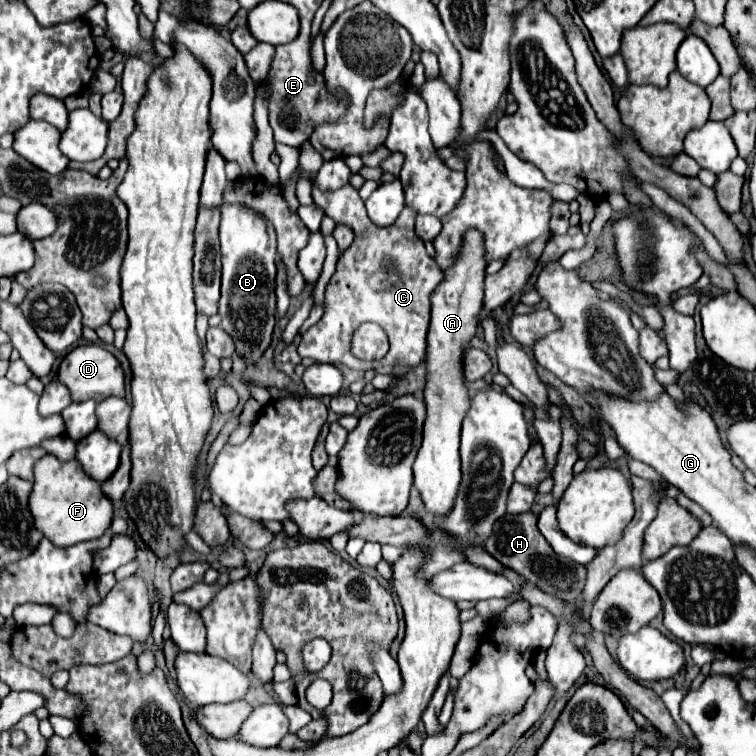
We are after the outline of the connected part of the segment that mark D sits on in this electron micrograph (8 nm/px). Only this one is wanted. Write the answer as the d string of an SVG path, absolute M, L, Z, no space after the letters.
M82 344L68 352L58 368L58 380L70 390L72 400L106 400L108 396L120 396L124 398L124 370L120 368L120 362L102 346L98 344Z

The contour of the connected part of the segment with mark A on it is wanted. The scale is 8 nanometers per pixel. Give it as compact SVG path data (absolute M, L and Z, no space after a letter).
M468 232L468 244L464 244L464 256L456 260L452 272L444 272L446 278L432 294L432 328L428 332L428 380L424 390L424 400L428 416L424 422L424 442L414 462L414 486L420 498L434 518L444 518L452 512L458 488L462 482L460 466L460 424L464 412L468 412L468 390L464 386L464 376L460 376L460 354L468 348L470 338L476 332L482 312L484 298L484 248L480 248L480 236Z

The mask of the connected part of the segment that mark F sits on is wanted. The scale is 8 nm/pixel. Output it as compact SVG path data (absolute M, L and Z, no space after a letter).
M46 454L34 468L36 480L28 504L42 534L58 546L74 546L84 540L100 538L112 522L112 500L102 492L102 484L88 476L78 460L60 462L56 456Z

